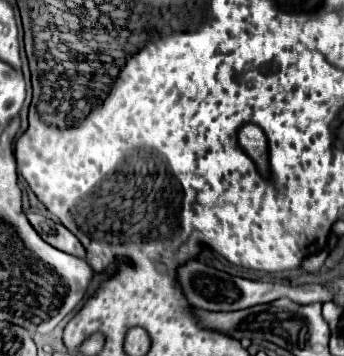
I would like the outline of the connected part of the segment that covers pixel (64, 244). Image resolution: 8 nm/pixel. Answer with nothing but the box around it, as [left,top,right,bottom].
[28,214,86,258]

